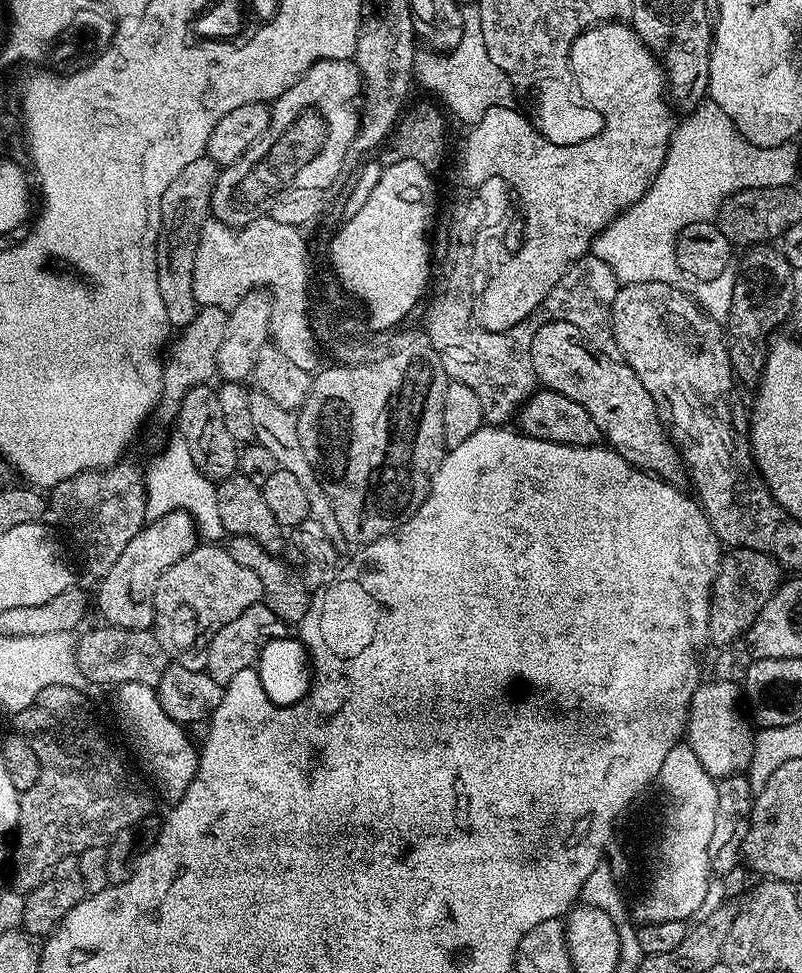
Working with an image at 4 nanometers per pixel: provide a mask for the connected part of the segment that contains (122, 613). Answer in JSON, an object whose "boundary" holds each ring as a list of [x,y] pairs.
{"boundary":[[[167,512],[145,523],[138,535],[130,538],[118,562],[110,566],[105,576],[99,577],[96,608],[105,625],[126,630],[148,630],[153,627],[152,591],[160,575],[178,558],[190,554],[198,543],[198,529],[189,513]]]}

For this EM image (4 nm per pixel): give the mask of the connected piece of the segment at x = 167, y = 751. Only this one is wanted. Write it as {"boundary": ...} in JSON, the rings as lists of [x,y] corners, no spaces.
{"boundary":[[[126,682],[115,689],[116,692],[116,712],[120,715],[120,720],[124,723],[124,728],[128,731],[128,740],[132,743],[132,748],[136,751],[136,756],[140,759],[140,764],[156,779],[156,784],[169,796],[169,801],[175,802],[180,799],[180,795],[187,790],[194,774],[198,770],[200,753],[197,745],[192,745],[192,740],[187,736],[185,725],[178,723],[162,706],[156,697],[156,689],[151,684],[139,684],[138,682]]]}

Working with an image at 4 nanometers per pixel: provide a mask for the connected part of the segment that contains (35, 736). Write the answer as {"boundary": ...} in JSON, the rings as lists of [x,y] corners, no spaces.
{"boundary":[[[51,682],[46,686],[46,690],[42,690],[42,694],[38,694],[38,698],[26,710],[22,710],[18,714],[18,730],[30,742],[30,750],[34,750],[34,754],[38,758],[38,782],[34,782],[34,786],[30,786],[30,790],[20,793],[20,823],[14,829],[14,840],[16,836],[16,849],[12,852],[12,884],[11,887],[15,891],[29,893],[43,882],[45,875],[52,871],[52,867],[58,862],[62,862],[62,858],[67,856],[79,856],[82,850],[90,850],[94,846],[106,846],[112,841],[113,836],[117,836],[122,830],[126,830],[131,824],[137,824],[142,818],[146,818],[153,811],[152,796],[144,789],[144,784],[124,765],[124,760],[118,753],[112,749],[112,744],[106,737],[100,733],[100,728],[96,725],[96,720],[92,717],[92,712],[88,709],[88,700],[76,688],[71,688],[71,683],[66,682],[62,686],[54,686]]]}

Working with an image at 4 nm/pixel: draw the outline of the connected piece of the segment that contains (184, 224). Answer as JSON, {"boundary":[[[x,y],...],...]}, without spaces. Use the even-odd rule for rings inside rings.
{"boundary":[[[207,154],[194,158],[162,194],[160,203],[160,237],[156,243],[158,266],[158,294],[166,302],[166,318],[173,329],[187,326],[198,307],[194,298],[194,258],[200,237],[200,228],[210,219],[212,191],[216,185],[218,165]]]}

